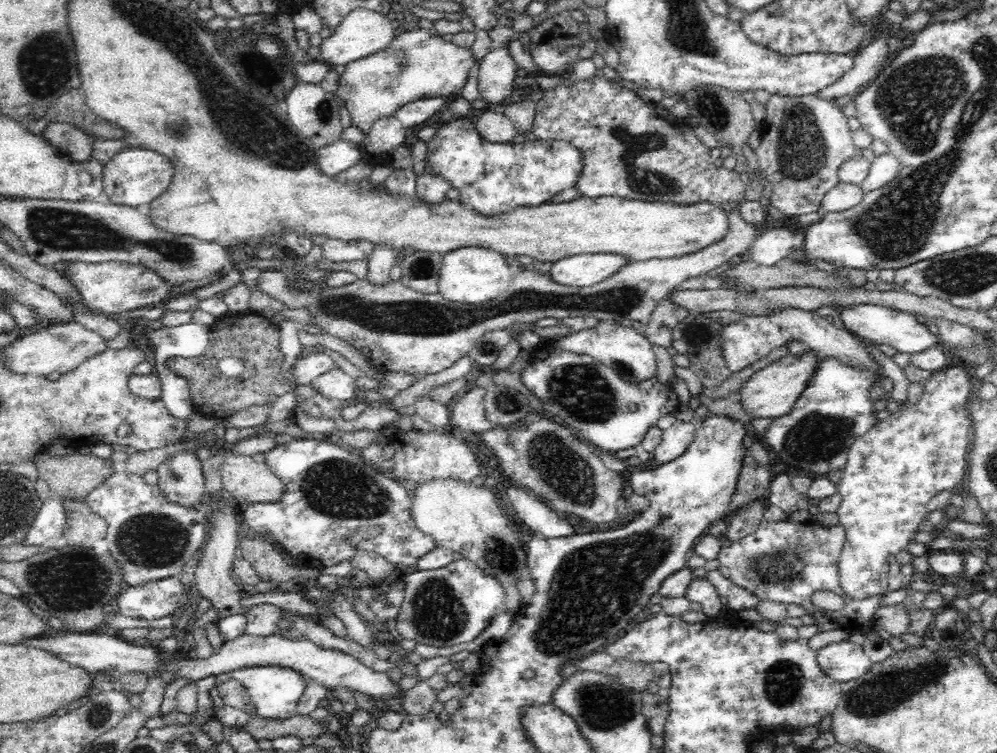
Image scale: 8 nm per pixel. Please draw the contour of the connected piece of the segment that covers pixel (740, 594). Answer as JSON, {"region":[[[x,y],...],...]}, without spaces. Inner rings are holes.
{"region":[[[719,569],[708,571],[707,578],[718,591],[718,597],[725,609],[748,610],[748,608],[756,608],[761,601],[750,591],[739,587],[736,583],[726,578]]]}

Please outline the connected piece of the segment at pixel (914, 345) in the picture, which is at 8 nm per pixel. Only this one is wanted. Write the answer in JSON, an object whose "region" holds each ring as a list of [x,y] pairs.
{"region":[[[856,304],[856,306],[841,306],[838,315],[843,326],[861,338],[872,340],[876,344],[889,344],[897,352],[918,354],[932,346],[941,344],[938,335],[932,334],[925,324],[918,322],[915,315],[900,312],[891,308],[884,308],[874,304]]]}

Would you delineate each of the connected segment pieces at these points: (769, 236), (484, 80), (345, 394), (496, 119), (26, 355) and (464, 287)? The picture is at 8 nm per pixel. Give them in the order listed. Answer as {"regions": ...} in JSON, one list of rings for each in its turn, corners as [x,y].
{"regions":[[[[769,226],[767,231],[755,238],[749,249],[748,257],[762,266],[772,266],[789,253],[802,241],[792,230],[782,226]]],[[[502,44],[481,60],[478,74],[479,95],[488,103],[508,103],[506,99],[512,94],[514,78],[520,73],[509,50]]],[[[340,367],[332,368],[312,380],[313,389],[328,399],[351,403],[356,399],[356,383],[354,378],[344,373]]],[[[495,111],[477,113],[476,130],[484,140],[492,143],[512,143],[516,135],[516,126],[505,115]]],[[[78,322],[47,323],[47,326],[37,332],[20,337],[11,345],[3,348],[6,365],[17,373],[33,373],[36,376],[47,376],[52,372],[65,373],[79,367],[80,364],[100,355],[109,348],[106,339],[99,333],[88,330]]],[[[458,248],[443,255],[439,272],[439,293],[452,302],[483,303],[500,296],[508,288],[512,277],[503,254],[489,248]]]]}

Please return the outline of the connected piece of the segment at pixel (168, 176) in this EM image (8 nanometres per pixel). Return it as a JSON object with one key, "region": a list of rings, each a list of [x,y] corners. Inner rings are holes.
{"region":[[[133,144],[120,150],[104,165],[103,190],[111,203],[136,207],[148,204],[166,192],[174,173],[173,164],[167,156]]]}

